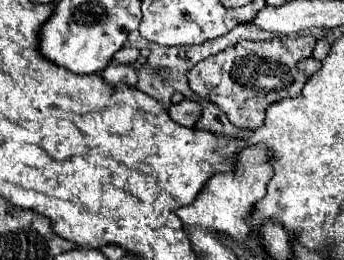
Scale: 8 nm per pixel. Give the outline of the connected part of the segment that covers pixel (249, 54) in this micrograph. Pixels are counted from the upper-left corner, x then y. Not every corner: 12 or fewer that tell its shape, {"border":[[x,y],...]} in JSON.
{"border":[[313,36],[241,40],[195,64],[189,88],[237,128],[301,94]]}

